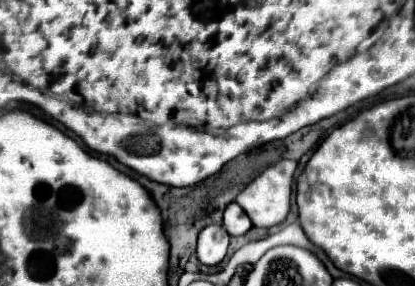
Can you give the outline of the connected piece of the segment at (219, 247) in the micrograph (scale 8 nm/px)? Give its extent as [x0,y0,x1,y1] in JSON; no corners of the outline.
[197,225,229,265]

